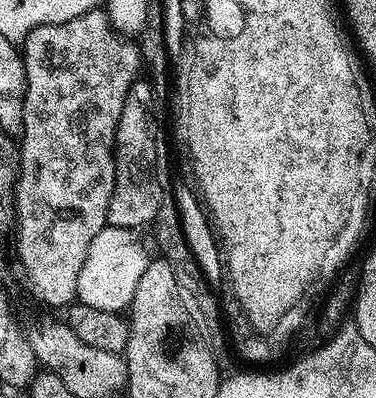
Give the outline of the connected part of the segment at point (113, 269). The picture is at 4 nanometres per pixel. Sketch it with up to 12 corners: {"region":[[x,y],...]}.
{"region":[[132,228],[95,234],[77,300],[124,313],[151,259]]}

